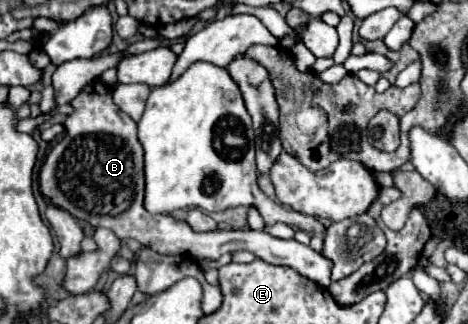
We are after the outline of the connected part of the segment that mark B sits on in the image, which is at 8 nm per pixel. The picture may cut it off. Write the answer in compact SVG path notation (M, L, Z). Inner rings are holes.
M99 80L85 86L71 106L73 112L63 122L65 136L49 150L39 172L41 192L53 204L79 220L87 220L93 228L109 228L119 240L137 240L161 254L189 254L193 262L205 262L217 260L231 250L249 250L269 264L297 270L323 288L331 284L331 260L297 240L281 240L255 230L215 230L199 234L187 222L175 220L169 214L149 214L143 206L145 176L137 122L113 104L111 88Z

